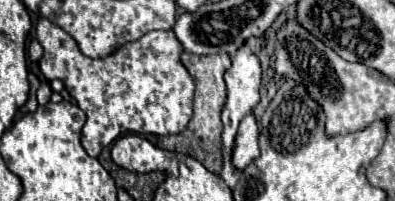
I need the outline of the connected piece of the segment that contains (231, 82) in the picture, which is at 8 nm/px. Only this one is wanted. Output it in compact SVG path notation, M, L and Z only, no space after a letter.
M242 45L232 59L232 67L226 71L224 81L228 87L228 99L222 109L222 145L226 153L232 153L234 137L238 131L238 123L244 115L248 115L260 101L260 63L258 57L248 49L248 45Z

